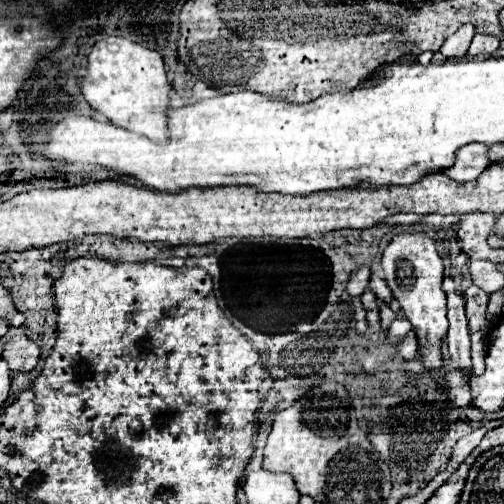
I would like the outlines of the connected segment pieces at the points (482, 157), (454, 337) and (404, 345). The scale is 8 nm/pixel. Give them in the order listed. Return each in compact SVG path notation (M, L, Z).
M472 142L456 152L456 162L452 168L444 170L452 180L468 182L476 180L486 168L490 166L488 158L488 146L480 142Z
M448 292L448 350L454 360L456 368L470 370L470 330L468 330L468 318L464 308L464 298L456 292Z
M410 330L410 332L406 334L406 338L398 344L398 352L400 352L402 358L410 360L410 358L416 356L416 350L418 350L418 340L416 340L416 334Z

